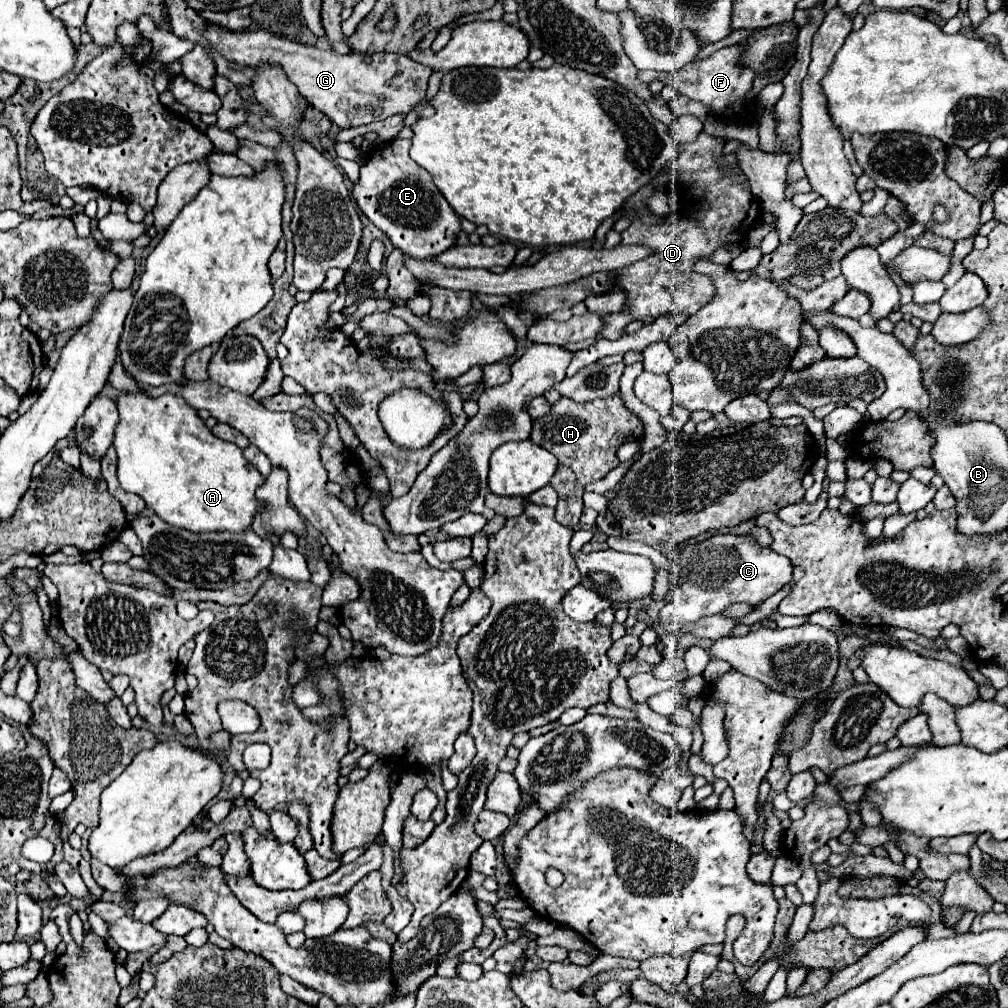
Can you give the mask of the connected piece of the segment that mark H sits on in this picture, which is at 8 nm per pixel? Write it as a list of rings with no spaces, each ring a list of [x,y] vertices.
[[[614,394],[592,402],[574,402],[570,398],[560,398],[552,404],[552,414],[542,422],[534,422],[530,440],[554,452],[558,458],[558,470],[550,484],[558,492],[556,520],[564,526],[576,526],[582,514],[582,494],[586,484],[604,478],[616,464],[616,450],[624,442],[638,442],[644,436],[642,420],[626,408],[622,394]]]

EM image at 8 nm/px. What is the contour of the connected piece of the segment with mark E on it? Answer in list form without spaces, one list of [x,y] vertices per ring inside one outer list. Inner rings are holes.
[[[396,138],[374,148],[360,168],[360,184],[354,184],[352,196],[360,210],[406,256],[432,258],[456,244],[462,226],[460,216],[436,188],[430,172],[424,172],[424,168],[408,156],[410,146],[412,140]]]

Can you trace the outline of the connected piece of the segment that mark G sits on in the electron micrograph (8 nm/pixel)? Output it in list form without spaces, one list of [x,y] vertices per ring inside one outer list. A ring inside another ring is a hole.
[[[210,24],[204,36],[218,52],[240,66],[256,66],[260,62],[280,64],[298,92],[316,110],[324,112],[338,128],[354,128],[376,120],[386,120],[394,114],[408,114],[426,98],[428,78],[432,76],[430,66],[420,64],[410,56],[388,52],[340,56],[336,52],[284,40],[268,30],[228,32],[226,28]]]

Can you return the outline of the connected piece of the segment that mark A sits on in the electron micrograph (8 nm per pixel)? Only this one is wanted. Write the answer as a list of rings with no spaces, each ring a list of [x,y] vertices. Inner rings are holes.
[[[142,392],[138,394],[120,394],[118,398],[118,410],[120,410],[120,422],[116,426],[116,438],[114,438],[114,446],[116,446],[116,452],[118,452],[118,480],[120,480],[120,486],[128,492],[134,492],[138,494],[144,502],[146,502],[146,508],[154,510],[154,514],[164,520],[166,524],[174,526],[174,528],[184,528],[184,530],[190,530],[190,532],[232,532],[232,534],[244,534],[246,530],[252,528],[252,522],[256,518],[256,512],[258,508],[264,508],[264,502],[262,500],[256,500],[256,488],[264,484],[264,476],[256,470],[254,464],[250,464],[244,456],[242,456],[242,450],[232,444],[232,442],[226,442],[226,440],[220,440],[216,438],[208,426],[204,424],[204,420],[196,414],[196,410],[192,406],[188,406],[188,402],[180,400],[180,396],[172,396],[172,394],[164,394],[160,396],[160,400],[152,400],[148,396],[144,396]]]

